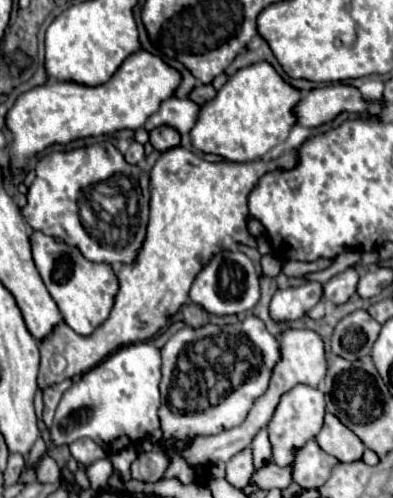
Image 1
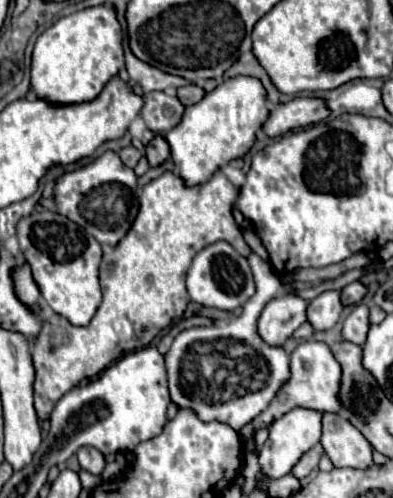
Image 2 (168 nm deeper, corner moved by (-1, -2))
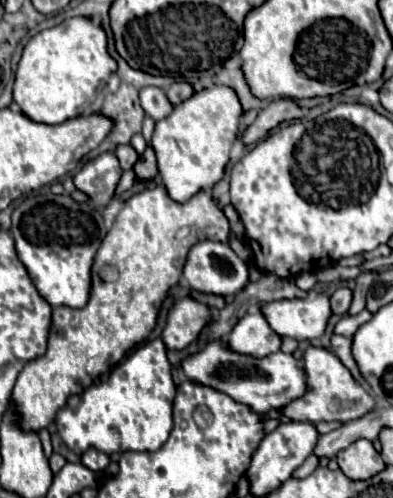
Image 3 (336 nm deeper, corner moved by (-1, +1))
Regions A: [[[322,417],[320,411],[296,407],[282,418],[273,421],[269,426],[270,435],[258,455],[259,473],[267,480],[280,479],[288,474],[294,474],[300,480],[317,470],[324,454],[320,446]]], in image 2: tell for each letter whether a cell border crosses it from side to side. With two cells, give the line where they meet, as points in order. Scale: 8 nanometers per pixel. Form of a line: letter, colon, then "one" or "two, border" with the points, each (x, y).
A: two, border (319, 445), (310, 448), (292, 467), (291, 473)

